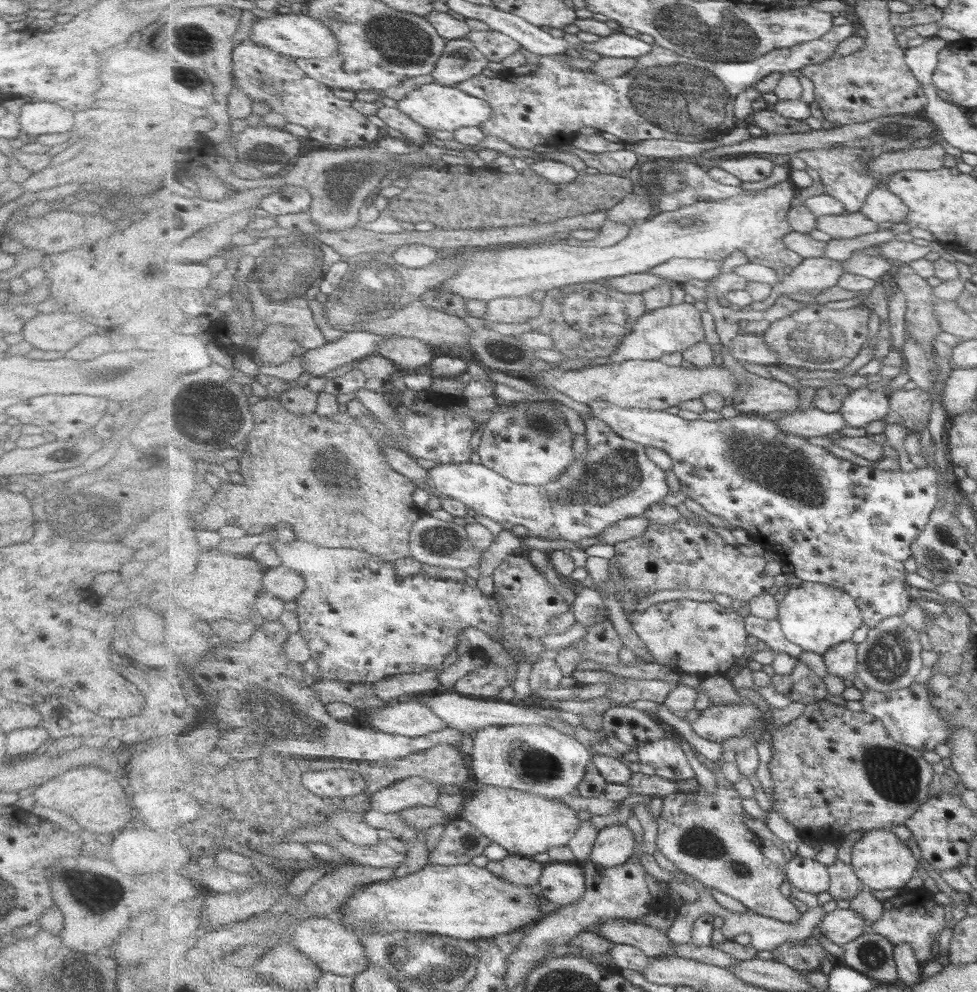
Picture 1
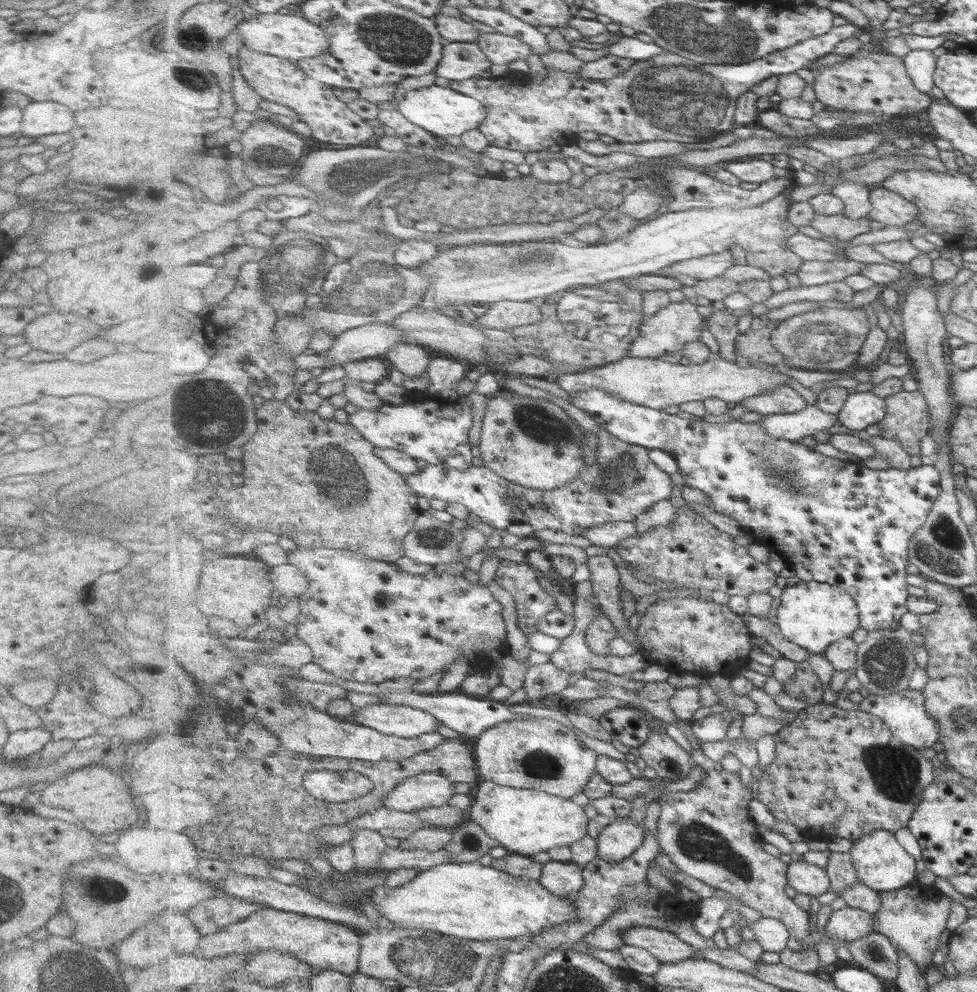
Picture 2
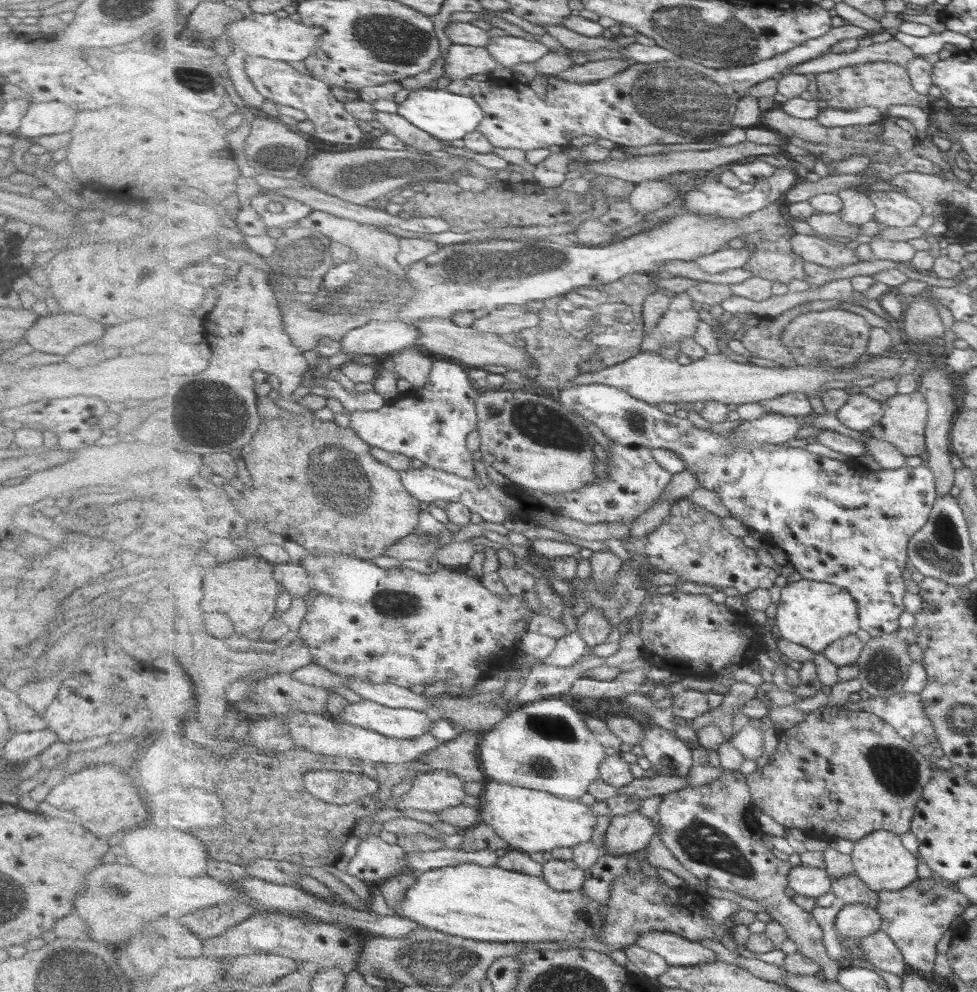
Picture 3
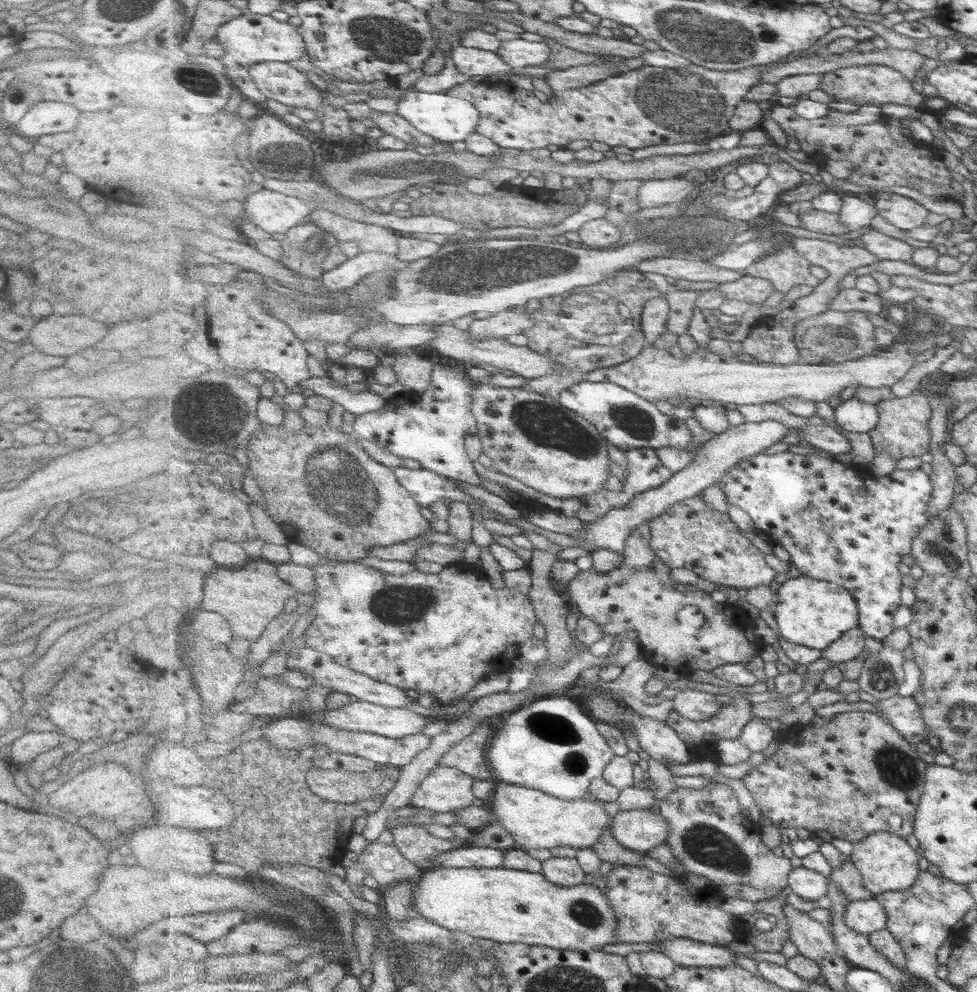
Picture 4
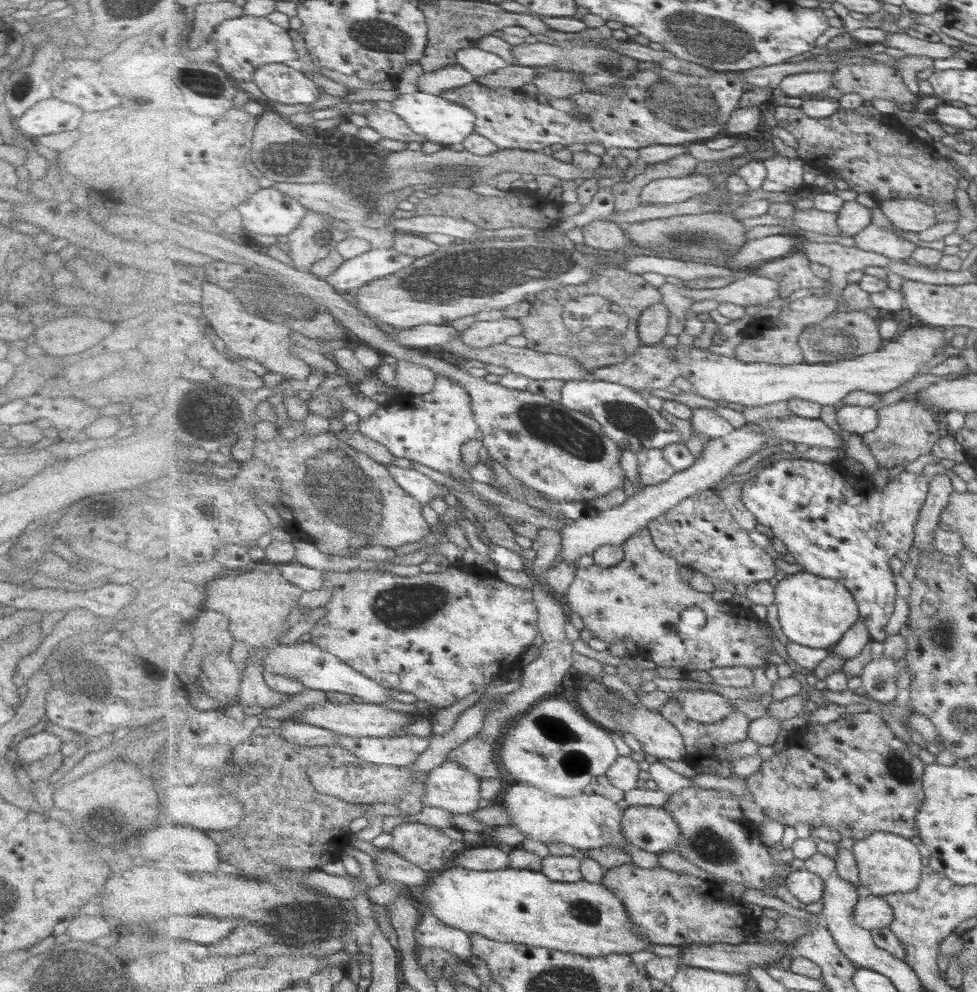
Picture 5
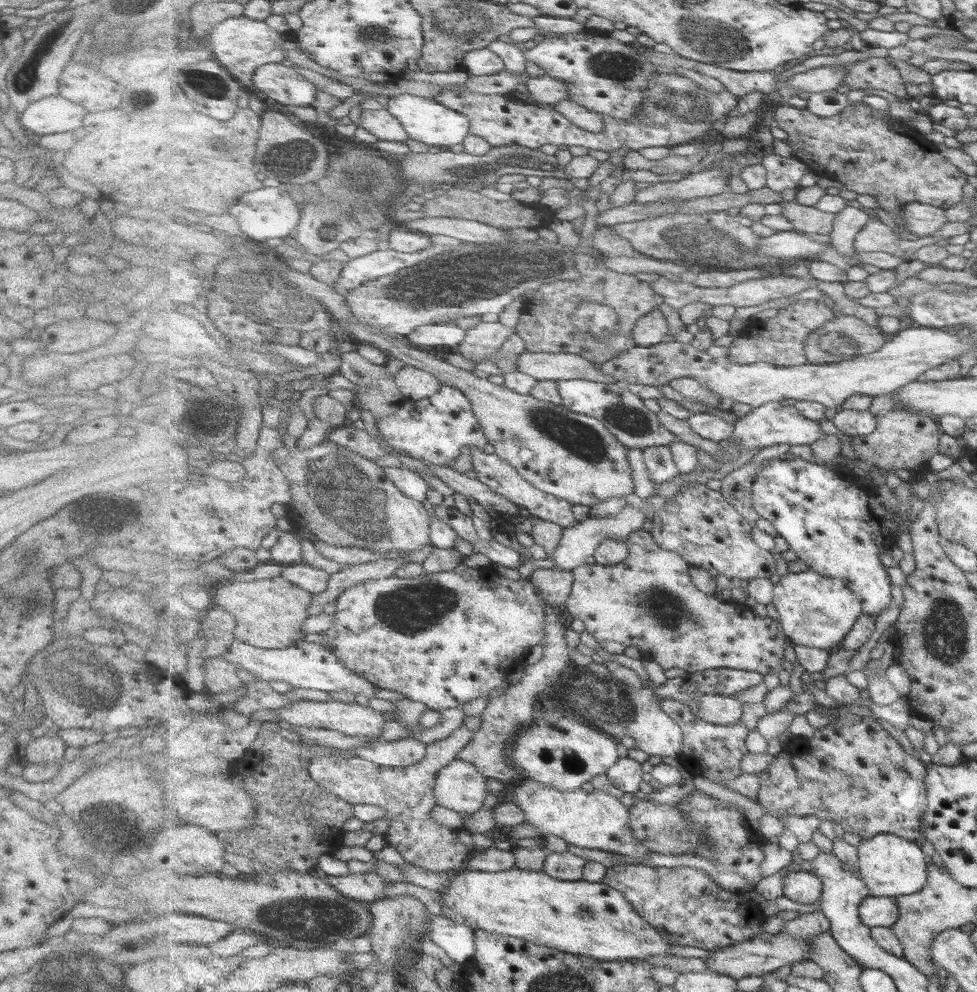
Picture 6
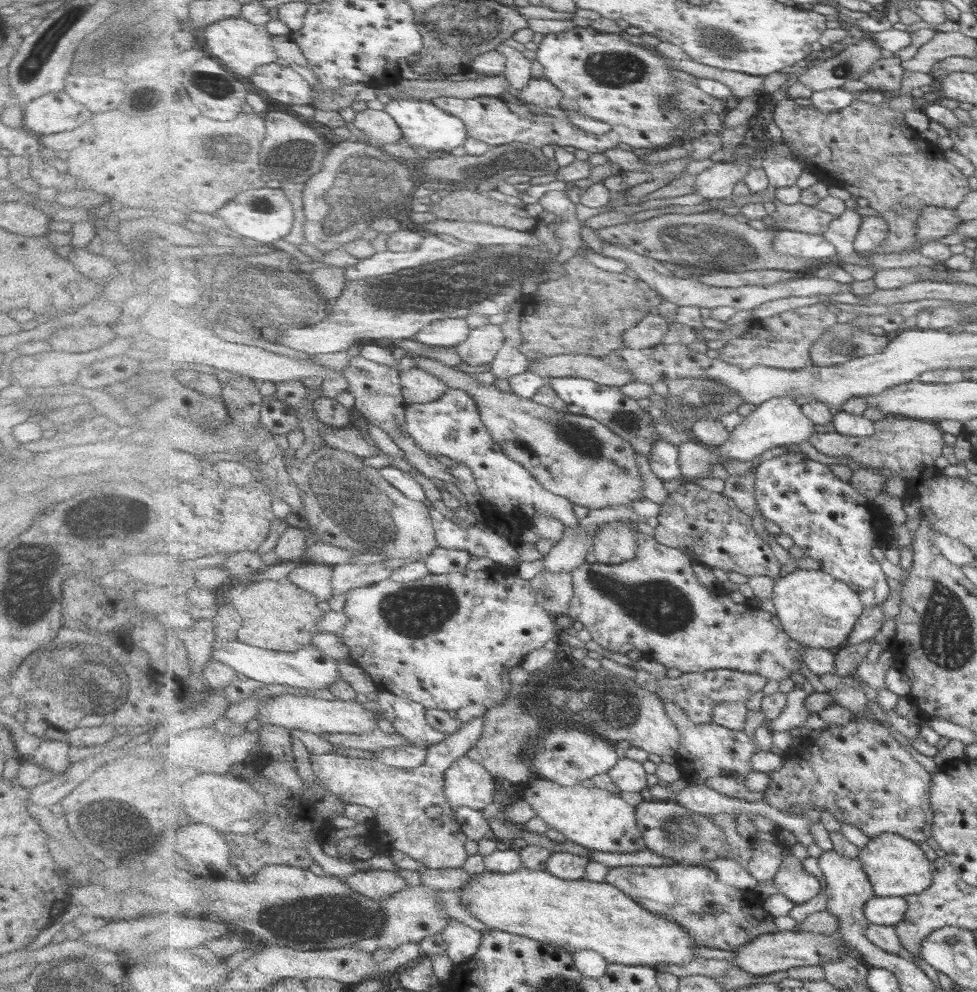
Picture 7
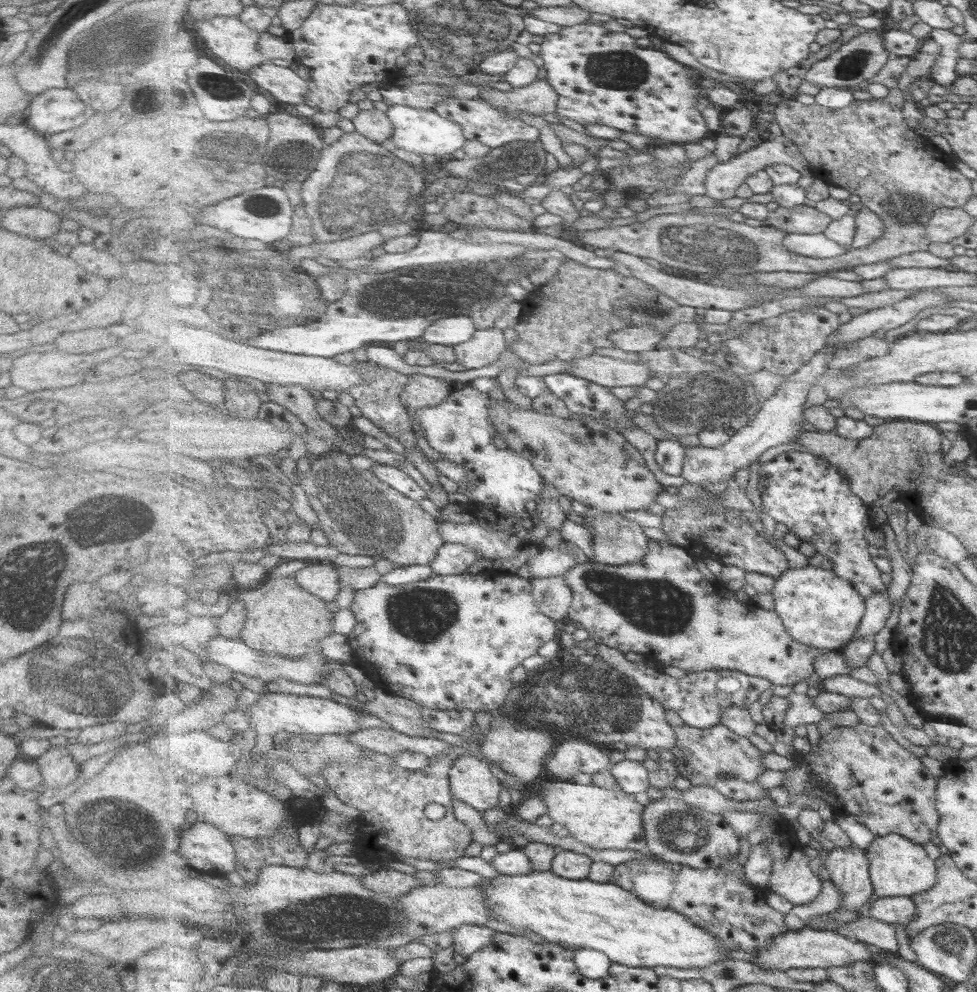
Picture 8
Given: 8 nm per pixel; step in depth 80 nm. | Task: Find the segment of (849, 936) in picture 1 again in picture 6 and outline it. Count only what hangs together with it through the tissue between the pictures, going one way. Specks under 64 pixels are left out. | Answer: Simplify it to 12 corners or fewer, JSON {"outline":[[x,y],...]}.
{"outline":[[870,895],[861,906],[872,928],[894,927],[900,920],[895,897]]}

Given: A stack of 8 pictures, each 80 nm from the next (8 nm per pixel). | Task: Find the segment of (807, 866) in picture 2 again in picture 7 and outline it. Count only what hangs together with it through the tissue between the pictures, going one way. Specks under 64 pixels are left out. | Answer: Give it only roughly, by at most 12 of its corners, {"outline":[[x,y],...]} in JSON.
{"outline":[[784,849],[772,884],[796,904],[822,892],[820,878]]}

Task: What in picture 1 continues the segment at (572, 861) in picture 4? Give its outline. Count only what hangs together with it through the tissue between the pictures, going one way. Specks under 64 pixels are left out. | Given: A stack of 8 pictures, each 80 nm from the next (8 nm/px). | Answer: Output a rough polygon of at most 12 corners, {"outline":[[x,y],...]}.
{"outline":[[552,861],[540,884],[555,907],[585,897],[585,867]]}

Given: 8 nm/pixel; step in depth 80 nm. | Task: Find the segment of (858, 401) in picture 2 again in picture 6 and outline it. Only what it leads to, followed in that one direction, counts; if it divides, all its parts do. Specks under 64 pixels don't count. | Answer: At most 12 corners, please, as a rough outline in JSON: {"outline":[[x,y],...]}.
{"outline":[[844,409],[833,421],[851,438],[874,434],[879,417]]}

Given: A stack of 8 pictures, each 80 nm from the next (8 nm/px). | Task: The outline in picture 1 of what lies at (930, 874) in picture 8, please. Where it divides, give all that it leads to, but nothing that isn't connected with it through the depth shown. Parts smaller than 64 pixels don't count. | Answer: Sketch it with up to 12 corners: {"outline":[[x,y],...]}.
{"outline":[[890,829],[856,839],[854,868],[874,890],[906,890],[920,859]]}

